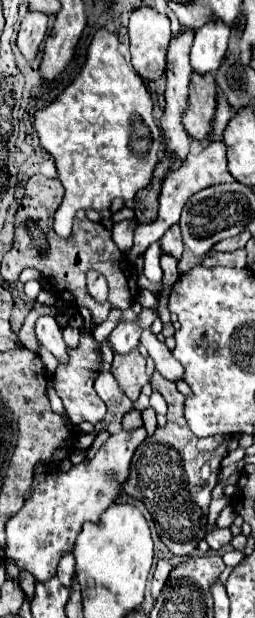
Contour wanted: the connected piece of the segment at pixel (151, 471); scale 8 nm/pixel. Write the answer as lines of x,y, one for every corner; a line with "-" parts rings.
153,374
153,388
157,388
167,400
167,424
157,428
153,436
147,436
131,460
131,474
123,490
131,496
131,488
143,488
139,498
155,520
157,534
175,556
191,556
197,544
205,536
211,490
217,486
221,460
229,454
229,436
197,438
183,416
185,396
177,386
165,380
161,374

